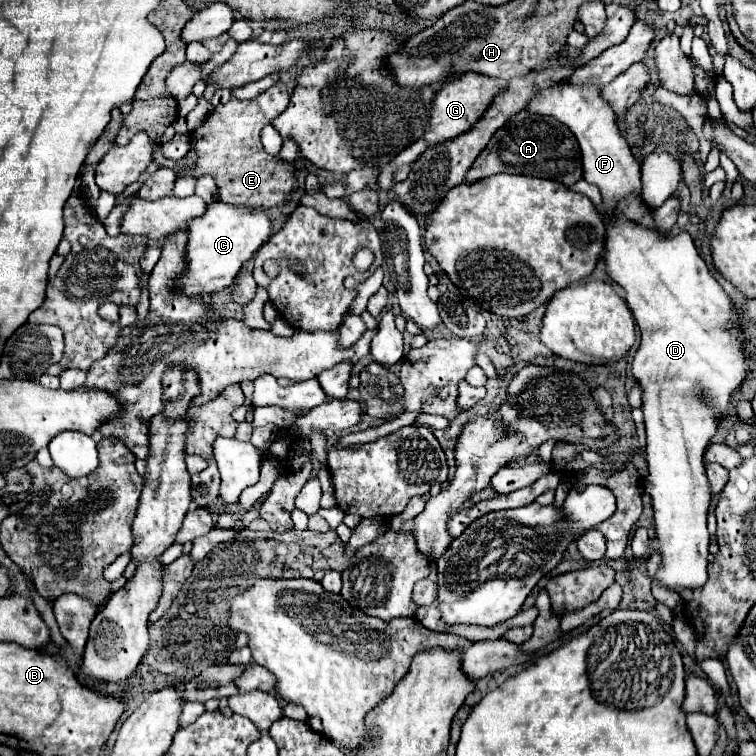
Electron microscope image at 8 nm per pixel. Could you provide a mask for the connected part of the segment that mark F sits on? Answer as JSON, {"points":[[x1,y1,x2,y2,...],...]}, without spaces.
{"points":[[562,78,556,84,544,88,544,92,538,92,528,102,528,112,554,116,572,130,582,150,584,180,600,188,604,206,608,210,616,210,616,204,628,194,640,194,640,164,634,160,630,146,616,124,616,114,612,108,608,108,608,104,604,104,600,88,574,88,572,84,564,84,564,80,568,78]]}

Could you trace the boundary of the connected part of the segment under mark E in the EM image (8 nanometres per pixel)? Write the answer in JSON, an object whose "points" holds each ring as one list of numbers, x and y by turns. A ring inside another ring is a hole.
{"points":[[280,80,254,100,230,98,228,104,218,106,208,120,192,132,192,146,198,150,196,174,216,176,218,200,226,204,248,204,248,208,272,208,284,204,298,186,296,168,284,164,280,158,264,152,260,144,262,128,282,114,290,102,286,84]]}

